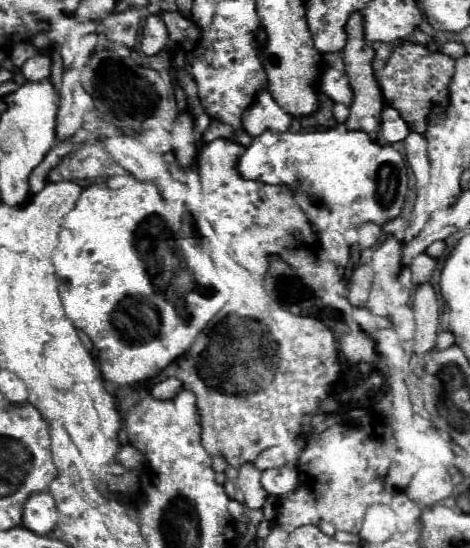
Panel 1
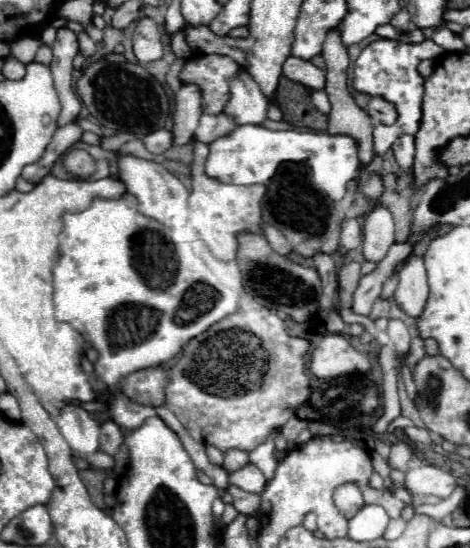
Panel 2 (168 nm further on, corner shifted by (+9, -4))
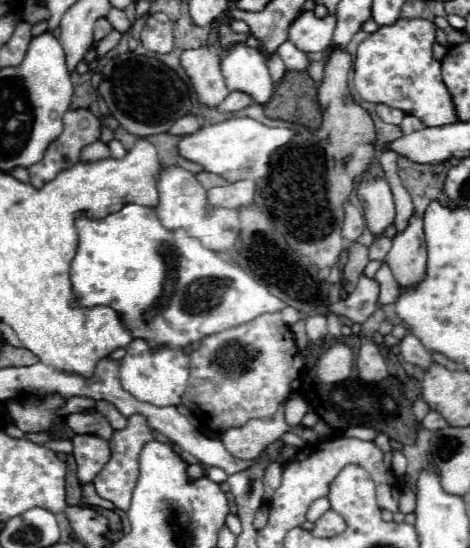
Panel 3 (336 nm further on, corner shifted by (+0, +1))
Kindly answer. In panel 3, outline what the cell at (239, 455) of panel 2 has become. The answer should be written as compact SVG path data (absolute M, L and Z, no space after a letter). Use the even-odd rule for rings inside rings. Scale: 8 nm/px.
M276 412L272 420L250 420L244 426L228 428L222 432L220 440L232 456L260 456L270 442L278 440L288 430L292 428L284 422L282 412Z

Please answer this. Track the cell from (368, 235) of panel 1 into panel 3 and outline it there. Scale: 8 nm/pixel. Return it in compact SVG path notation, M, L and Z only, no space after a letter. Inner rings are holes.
M346 202L344 204L344 226L342 226L342 236L348 240L348 242L356 242L362 234L366 226L366 220L364 220L364 212L360 206L352 204L352 202Z

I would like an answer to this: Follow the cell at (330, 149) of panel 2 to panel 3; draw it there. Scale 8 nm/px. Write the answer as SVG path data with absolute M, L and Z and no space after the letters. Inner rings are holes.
M228 118L218 124L200 128L194 134L186 134L178 142L178 154L186 160L200 164L206 172L220 174L222 178L236 180L258 180L268 174L270 156L292 140L294 132L288 128L270 128L252 118Z

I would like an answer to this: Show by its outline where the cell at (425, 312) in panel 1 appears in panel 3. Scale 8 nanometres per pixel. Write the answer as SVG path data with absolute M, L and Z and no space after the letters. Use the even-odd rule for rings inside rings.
M412 214L406 228L392 236L392 248L384 262L392 268L396 282L402 288L416 286L426 274L426 240L422 218Z

